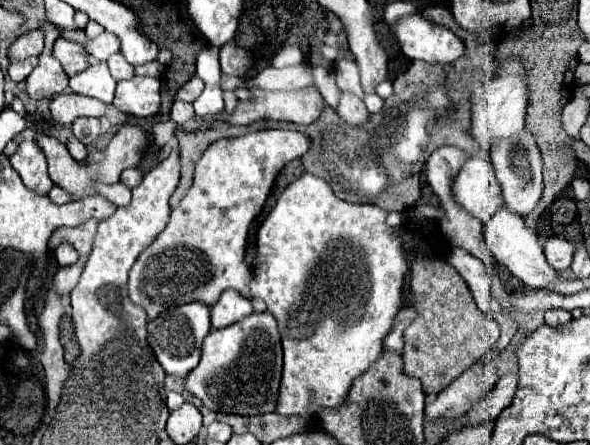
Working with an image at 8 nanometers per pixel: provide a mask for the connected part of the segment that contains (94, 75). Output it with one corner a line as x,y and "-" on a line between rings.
91,64
87,66
87,70
83,70
81,74
73,76
69,80
69,88
75,94
83,94
83,96
91,96
97,98
105,104
113,102
113,94
115,94
115,78
109,74
107,64

